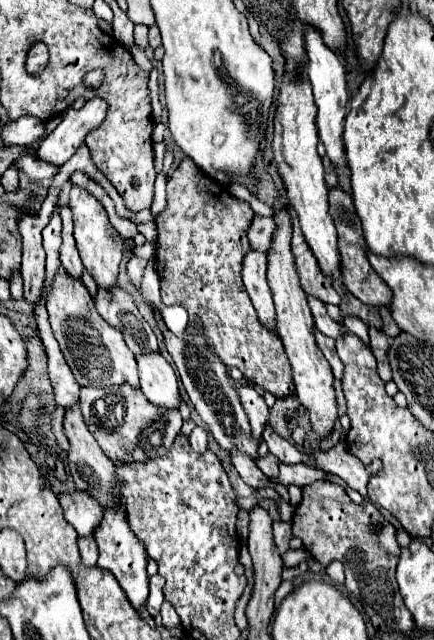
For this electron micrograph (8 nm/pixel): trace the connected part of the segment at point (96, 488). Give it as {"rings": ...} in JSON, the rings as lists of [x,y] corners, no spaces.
{"rings":[[[79,402],[73,404],[71,408],[65,408],[65,418],[63,418],[63,432],[69,438],[69,452],[67,452],[67,460],[69,460],[69,470],[71,476],[77,484],[79,490],[91,492],[91,496],[101,504],[101,506],[109,506],[113,496],[121,496],[121,484],[117,482],[115,476],[115,464],[103,454],[103,450],[99,448],[99,444],[95,442],[95,438],[91,436],[91,432],[87,430],[87,424],[83,420]]]}

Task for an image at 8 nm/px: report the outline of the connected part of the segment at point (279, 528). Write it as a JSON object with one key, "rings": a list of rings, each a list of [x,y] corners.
{"rings":[[[273,520],[273,538],[275,538],[275,544],[281,553],[284,553],[289,549],[289,545],[286,540],[291,540],[291,524],[289,522],[283,522],[283,520]]]}

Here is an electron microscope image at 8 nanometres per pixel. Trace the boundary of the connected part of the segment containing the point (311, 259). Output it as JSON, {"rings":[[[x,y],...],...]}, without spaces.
{"rings":[[[289,206],[287,210],[289,210],[289,214],[291,214],[291,224],[293,224],[291,250],[293,250],[293,256],[295,256],[295,268],[297,268],[299,280],[301,280],[301,284],[303,284],[303,290],[305,290],[305,292],[311,292],[311,296],[323,300],[325,304],[339,304],[339,302],[341,302],[341,296],[339,296],[337,290],[333,288],[331,278],[327,278],[327,276],[321,272],[315,254],[313,254],[311,248],[307,246],[307,242],[305,242],[305,238],[303,238],[303,232],[301,232],[301,228],[299,228],[299,222],[297,222],[297,214],[293,212],[291,206]]]}

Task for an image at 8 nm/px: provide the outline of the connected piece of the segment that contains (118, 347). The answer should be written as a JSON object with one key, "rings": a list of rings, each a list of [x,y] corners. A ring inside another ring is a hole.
{"rings":[[[63,266],[57,268],[55,280],[47,290],[47,312],[49,312],[53,336],[57,338],[59,348],[61,348],[75,380],[81,386],[105,388],[109,384],[111,386],[131,384],[131,386],[139,388],[135,354],[127,348],[121,332],[99,316],[85,284],[77,278],[67,276],[67,270]]]}

